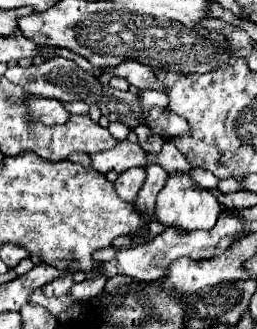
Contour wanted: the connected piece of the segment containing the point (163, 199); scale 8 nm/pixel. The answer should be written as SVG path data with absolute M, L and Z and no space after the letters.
M173 173L167 179L167 185L161 189L157 195L157 205L155 205L155 219L163 227L179 227L185 231L195 231L195 229L211 229L221 213L221 205L217 203L215 195L211 195L207 189L197 187L187 173Z

